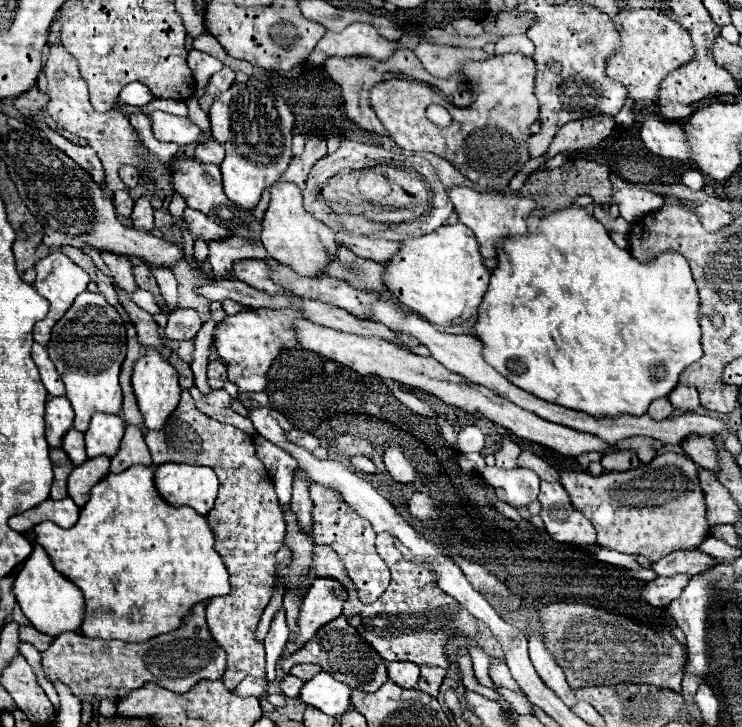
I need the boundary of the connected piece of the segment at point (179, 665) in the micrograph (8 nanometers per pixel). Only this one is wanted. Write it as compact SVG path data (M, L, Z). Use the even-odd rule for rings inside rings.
M197 604L181 628L145 642L105 642L83 634L61 634L41 652L41 668L51 684L63 682L81 702L99 704L101 700L119 702L119 698L127 698L131 690L141 688L145 682L185 694L199 680L221 680L227 670L227 654L207 628L205 606Z

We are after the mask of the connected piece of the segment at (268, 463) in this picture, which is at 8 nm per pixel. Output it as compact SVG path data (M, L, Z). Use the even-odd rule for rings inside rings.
M259 434L253 436L253 442L257 448L257 458L265 464L269 476L273 478L279 504L287 506L291 502L291 480L293 470L297 468L297 460L287 450L271 444L269 440L263 440L263 436Z

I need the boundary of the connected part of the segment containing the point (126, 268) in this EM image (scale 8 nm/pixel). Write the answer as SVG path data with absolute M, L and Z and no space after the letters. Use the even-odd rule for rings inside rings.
M101 250L101 256L111 272L111 278L113 282L123 288L125 292L135 292L137 290L137 284L135 284L135 278L133 278L133 266L131 262L127 260L127 256L121 256L121 254L115 254L115 252L109 252L109 250Z

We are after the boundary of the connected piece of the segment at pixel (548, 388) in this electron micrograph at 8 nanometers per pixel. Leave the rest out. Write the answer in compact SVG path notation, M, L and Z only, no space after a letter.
M569 204L567 208L541 216L541 218L527 216L525 222L527 222L527 232L539 232L539 234L511 236L511 238L497 240L497 244L495 244L497 246L497 268L491 270L487 292L483 294L483 300L477 310L477 322L469 330L469 334L475 336L483 344L483 358L495 370L499 370L509 382L513 382L515 386L523 388L525 392L531 392L547 402L563 404L565 408L575 408L575 410L587 412L591 416L619 416L623 412L633 414L633 416L645 414L649 404L655 398L667 396L677 386L679 374L689 364L697 362L703 356L701 326L699 326L701 300L699 300L699 292L693 282L687 260L679 252L663 252L663 254L657 254L653 260L639 262L637 258L631 256L629 250L619 248L611 240L605 226L599 220L595 220L593 214L589 214L583 206L577 206L577 204Z

